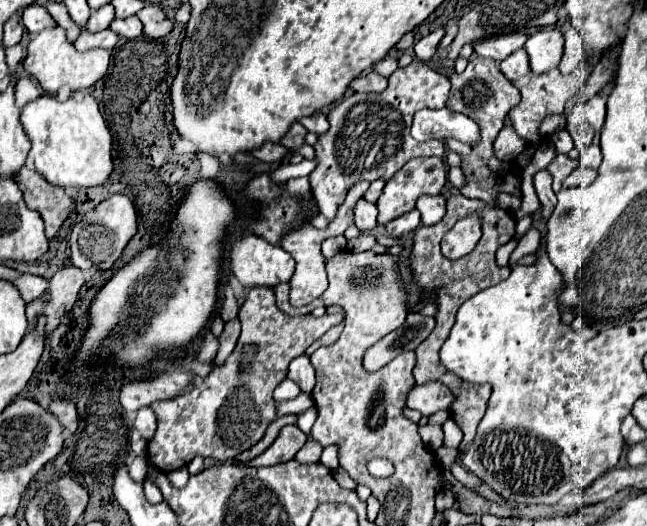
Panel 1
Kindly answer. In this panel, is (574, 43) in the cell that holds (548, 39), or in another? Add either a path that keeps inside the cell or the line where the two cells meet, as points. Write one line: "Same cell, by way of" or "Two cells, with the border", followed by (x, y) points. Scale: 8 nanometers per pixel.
Two cells, with the border (558, 69), (558, 66), (560, 65), (564, 53), (565, 40), (563, 37), (563, 33)

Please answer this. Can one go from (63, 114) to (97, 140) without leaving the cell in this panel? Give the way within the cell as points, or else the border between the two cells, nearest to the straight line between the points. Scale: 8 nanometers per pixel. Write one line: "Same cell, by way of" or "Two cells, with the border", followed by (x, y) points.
Same cell, by way of (81, 126)

